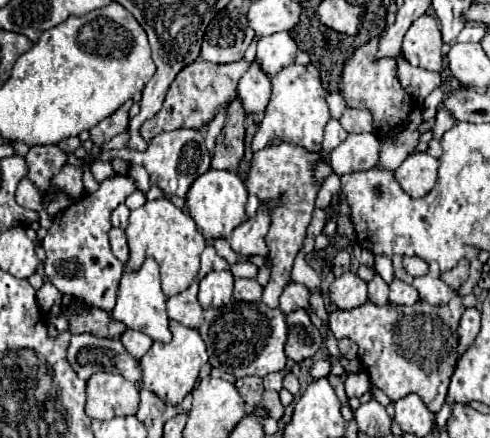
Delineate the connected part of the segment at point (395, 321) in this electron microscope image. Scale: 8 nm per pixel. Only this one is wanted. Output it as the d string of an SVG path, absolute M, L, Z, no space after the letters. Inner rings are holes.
M454 295L452 301L442 307L432 307L426 301L418 301L410 307L390 303L378 307L368 301L356 309L332 311L330 329L336 337L348 337L358 343L358 361L362 369L392 401L416 393L432 413L438 413L458 363L456 325L464 309L460 295Z

